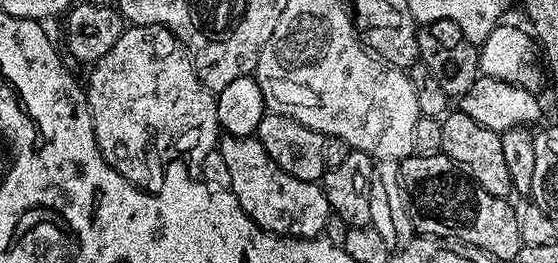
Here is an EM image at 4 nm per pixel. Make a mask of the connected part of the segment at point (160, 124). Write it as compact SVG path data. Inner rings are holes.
M142 24L139 26L125 27L124 32L118 38L118 42L114 42L114 46L110 46L108 53L102 59L91 65L88 76L88 84L86 80L86 91L88 94L88 109L92 115L92 129L96 135L96 141L100 147L100 153L106 158L106 162L110 166L114 166L114 170L118 170L118 174L125 176L130 183L138 188L145 190L151 189L153 186L152 179L156 175L159 177L162 172L162 164L160 168L160 159L163 158L164 152L160 148L185 148L188 151L187 163L192 166L198 166L204 160L204 155L213 151L218 144L218 133L220 132L220 123L216 117L216 98L213 93L205 88L204 83L196 76L196 67L192 65L192 58L189 56L184 45L176 39L175 34L168 28L161 28L159 24Z

